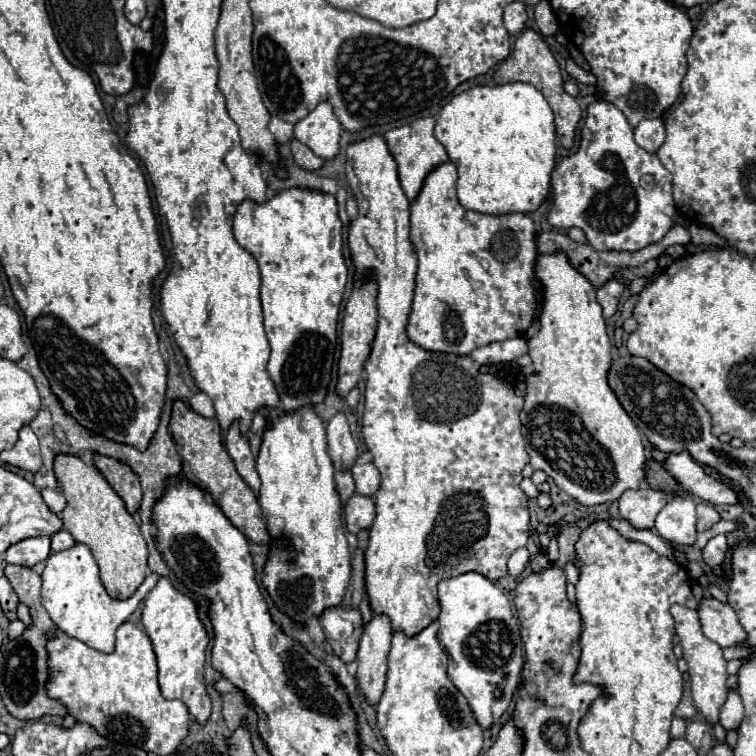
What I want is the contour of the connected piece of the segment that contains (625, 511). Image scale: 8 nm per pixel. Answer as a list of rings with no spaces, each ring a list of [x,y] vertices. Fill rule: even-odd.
[[[652,488],[626,490],[618,498],[618,512],[638,530],[652,530],[654,518],[666,506],[666,494]]]

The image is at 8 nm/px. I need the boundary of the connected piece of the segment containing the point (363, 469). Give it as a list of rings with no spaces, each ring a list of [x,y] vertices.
[[[368,462],[368,464],[354,464],[350,468],[350,474],[356,482],[356,494],[362,496],[374,496],[380,488],[380,472],[378,468]]]

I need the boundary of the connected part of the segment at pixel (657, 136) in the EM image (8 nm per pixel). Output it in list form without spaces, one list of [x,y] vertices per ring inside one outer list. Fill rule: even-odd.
[[[660,118],[656,120],[642,120],[636,130],[636,144],[648,152],[656,152],[662,142],[666,140],[666,134],[664,134],[664,122]]]

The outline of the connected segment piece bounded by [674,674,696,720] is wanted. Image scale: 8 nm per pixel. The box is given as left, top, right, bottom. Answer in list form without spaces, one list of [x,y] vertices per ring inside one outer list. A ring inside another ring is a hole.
[[[684,674],[684,696],[682,696],[678,708],[674,710],[674,716],[684,718],[684,720],[692,720],[696,716],[696,708],[694,708],[692,694],[690,694],[690,678],[688,678],[688,674]]]

